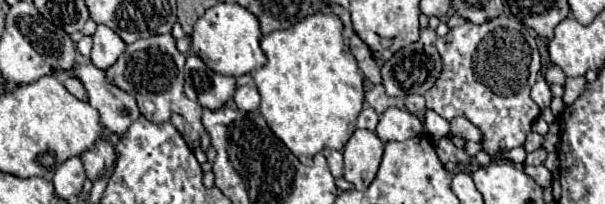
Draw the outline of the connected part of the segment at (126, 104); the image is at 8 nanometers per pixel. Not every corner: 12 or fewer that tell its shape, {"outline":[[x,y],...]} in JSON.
{"outline":[[93,63],[67,73],[85,85],[101,125],[125,133],[141,115],[127,91]]}

